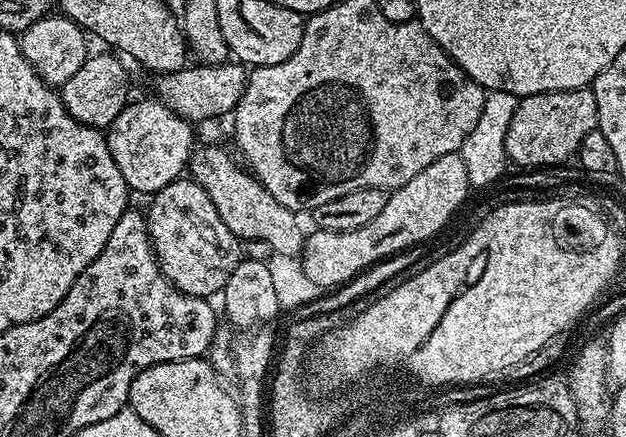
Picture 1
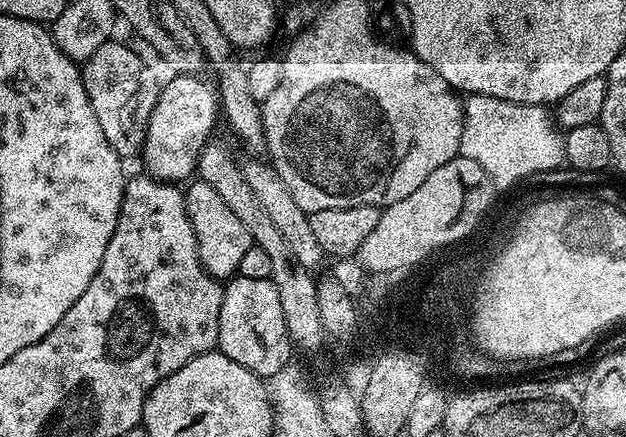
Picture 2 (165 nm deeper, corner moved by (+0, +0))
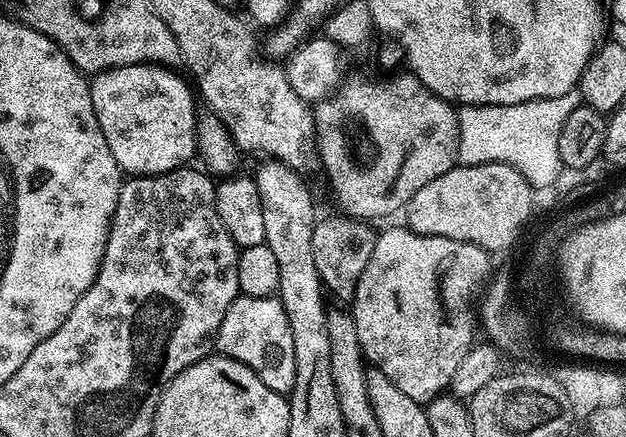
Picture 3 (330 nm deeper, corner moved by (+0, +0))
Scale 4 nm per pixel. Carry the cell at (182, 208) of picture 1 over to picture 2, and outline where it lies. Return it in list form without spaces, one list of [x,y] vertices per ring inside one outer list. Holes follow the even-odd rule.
[[[196,178],[188,186],[184,192],[186,214],[194,226],[202,266],[217,280],[227,281],[237,275],[238,262],[242,262],[246,250],[254,247],[250,234],[246,226],[242,226],[240,219],[231,212],[230,206],[226,206],[226,202],[222,202],[222,197],[211,186],[206,186],[206,182]]]

